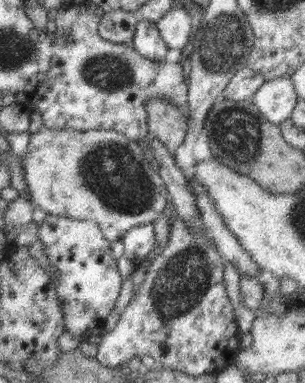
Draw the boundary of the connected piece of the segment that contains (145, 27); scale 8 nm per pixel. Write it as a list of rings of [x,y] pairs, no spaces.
[[[140,19],[134,27],[133,49],[151,61],[163,61],[169,51],[168,45],[160,36],[156,22]]]

